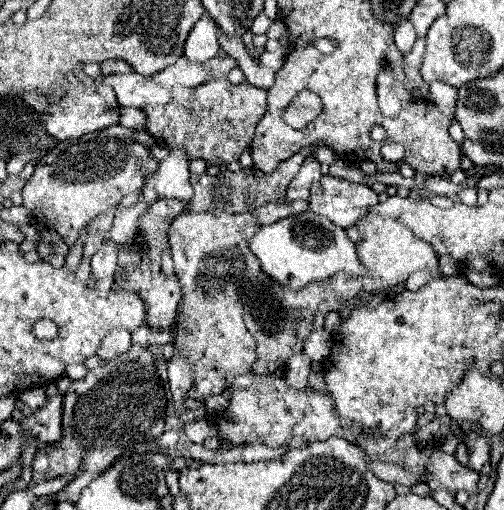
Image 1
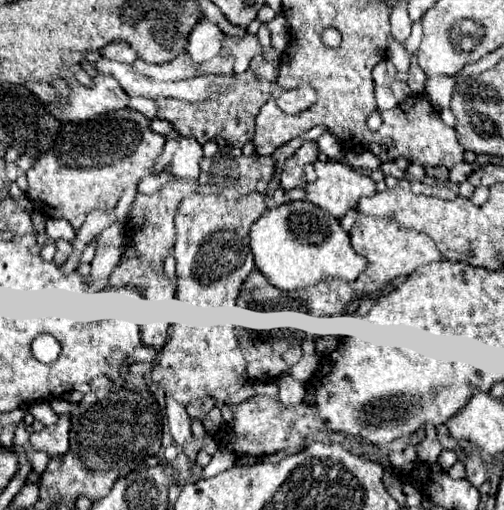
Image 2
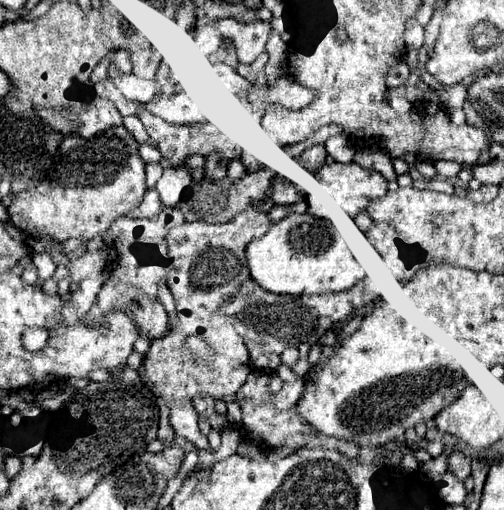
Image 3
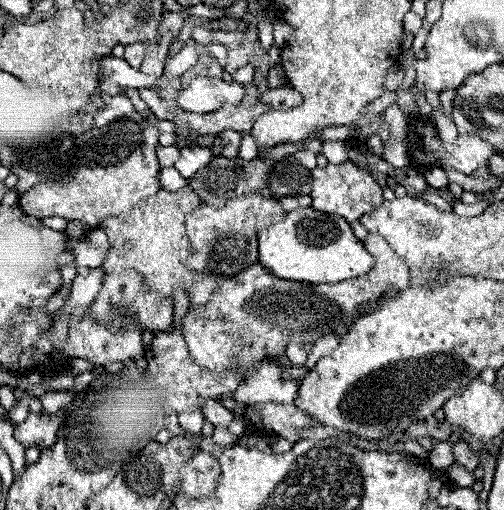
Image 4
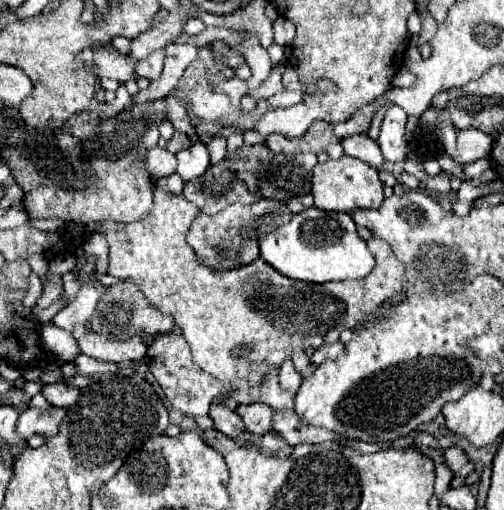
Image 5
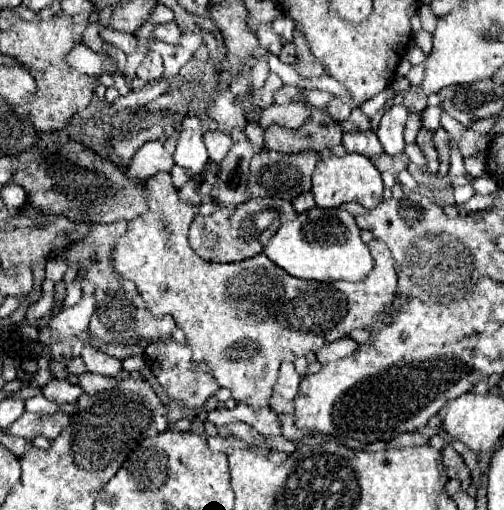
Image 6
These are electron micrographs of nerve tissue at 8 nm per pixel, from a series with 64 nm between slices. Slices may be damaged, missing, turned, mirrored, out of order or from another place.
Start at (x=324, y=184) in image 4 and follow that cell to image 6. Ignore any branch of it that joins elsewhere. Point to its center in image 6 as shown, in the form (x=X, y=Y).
(x=353, y=178)

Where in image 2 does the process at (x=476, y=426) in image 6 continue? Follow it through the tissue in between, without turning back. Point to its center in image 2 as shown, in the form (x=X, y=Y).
(x=490, y=423)

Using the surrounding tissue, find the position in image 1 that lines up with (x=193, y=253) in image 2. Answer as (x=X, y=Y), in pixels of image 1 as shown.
(x=193, y=265)

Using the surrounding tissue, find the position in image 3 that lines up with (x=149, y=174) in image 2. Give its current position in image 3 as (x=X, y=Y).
(x=130, y=203)

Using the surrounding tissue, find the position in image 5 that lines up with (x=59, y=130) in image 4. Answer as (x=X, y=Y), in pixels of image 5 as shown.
(x=58, y=127)

